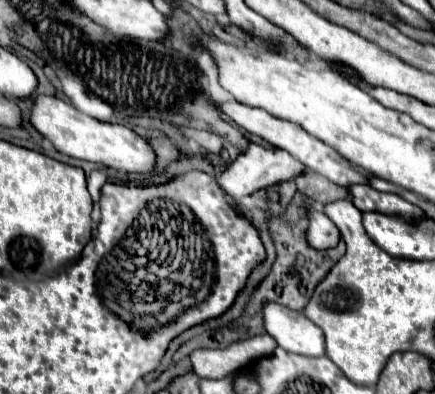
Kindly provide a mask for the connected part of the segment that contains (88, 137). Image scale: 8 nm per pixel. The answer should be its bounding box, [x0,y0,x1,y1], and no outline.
[30,95,156,173]

